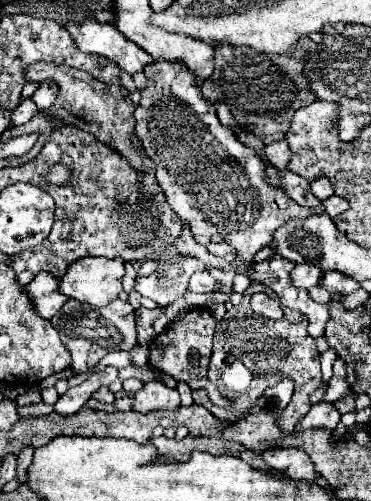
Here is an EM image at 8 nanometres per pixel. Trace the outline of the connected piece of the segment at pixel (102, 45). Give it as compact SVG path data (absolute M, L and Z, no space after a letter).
M70 20L64 28L70 32L78 50L110 58L128 74L142 72L142 68L150 64L150 56L134 42L118 34L114 24L102 24L98 20Z

